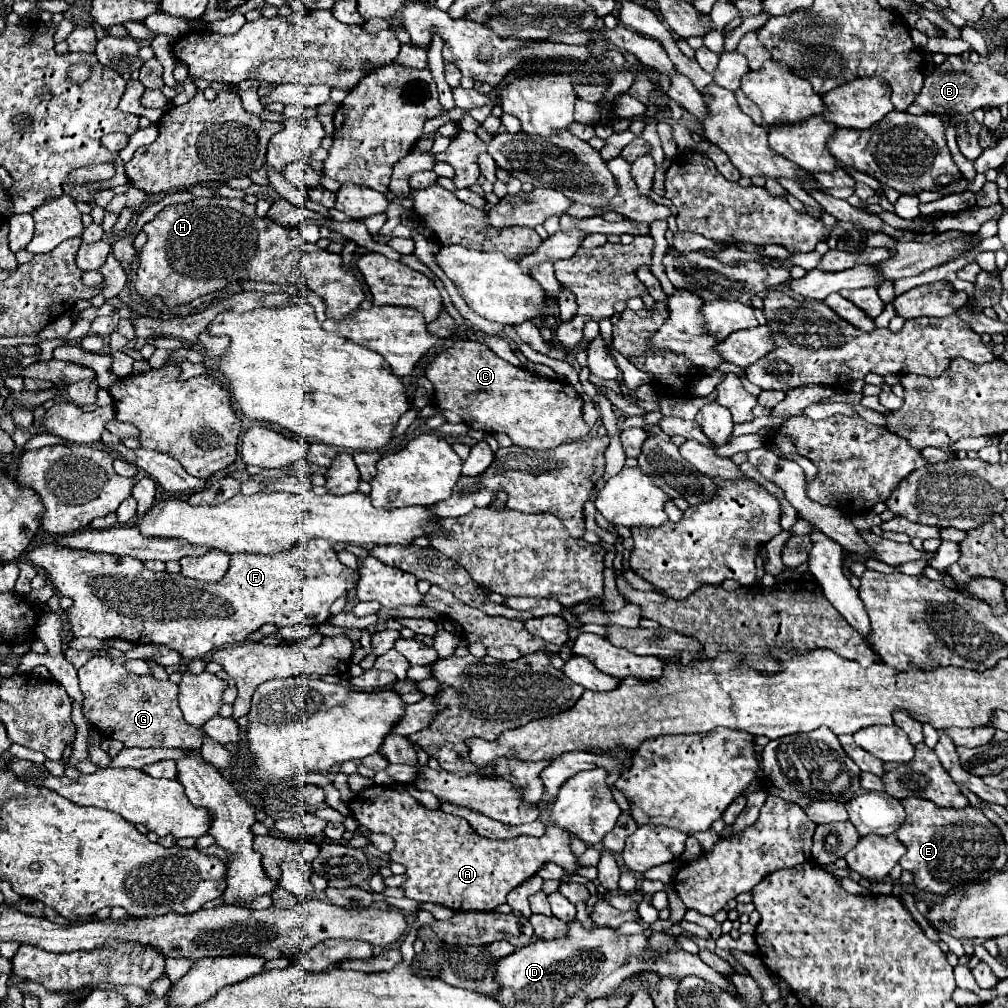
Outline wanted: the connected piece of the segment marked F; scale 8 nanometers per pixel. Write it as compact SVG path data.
M313 539L309 543L293 547L291 551L271 555L235 553L231 555L231 565L225 577L217 583L191 581L179 573L167 571L155 573L145 569L145 565L135 557L75 551L55 545L39 545L31 549L27 557L33 565L47 571L47 577L51 577L51 583L55 585L59 595L73 599L73 607L65 615L75 637L125 639L135 645L163 643L179 651L185 659L203 657L223 645L243 643L253 631L257 631L265 623L273 623L277 627L297 623L323 625L331 617L329 609L333 601L353 589L353 583L359 579L359 573L345 567L337 559L335 549L323 539Z

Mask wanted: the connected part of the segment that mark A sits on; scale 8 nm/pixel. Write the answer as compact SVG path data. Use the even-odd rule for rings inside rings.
M371 785L365 791L357 793L355 799L349 803L349 809L355 821L367 827L371 833L385 833L393 837L395 847L389 853L389 859L391 863L401 863L407 867L407 881L403 885L403 891L409 899L431 901L449 907L453 911L493 911L495 907L505 903L507 895L515 887L519 887L525 879L533 877L545 863L555 863L567 871L581 869L577 855L569 847L571 835L567 835L567 831L555 825L547 825L545 835L539 839L529 835L519 835L515 839L501 839L501 841L485 839L479 837L463 817L449 815L441 809L439 811L425 809L409 793L399 793L385 785Z

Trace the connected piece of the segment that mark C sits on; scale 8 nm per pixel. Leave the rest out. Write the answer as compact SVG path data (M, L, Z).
M455 341L427 367L425 377L435 387L433 405L439 411L453 411L469 427L485 433L507 433L519 447L553 449L591 431L581 417L583 399L567 391L567 383L515 367L479 341Z

